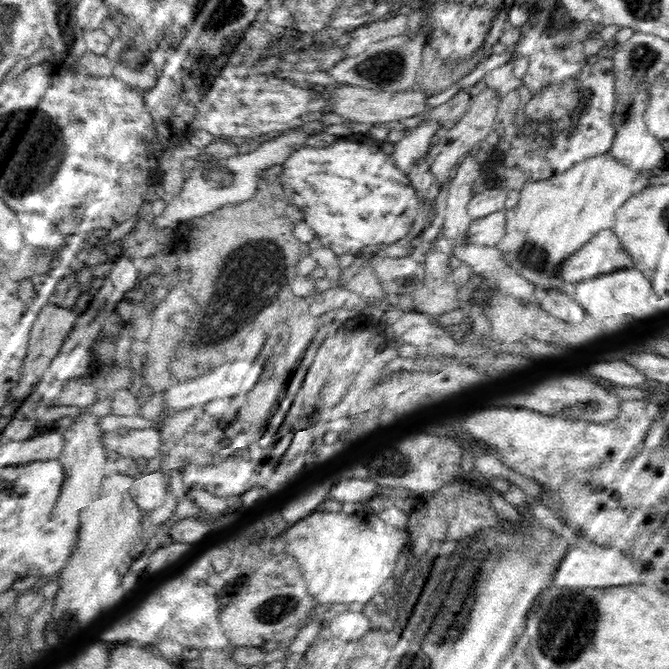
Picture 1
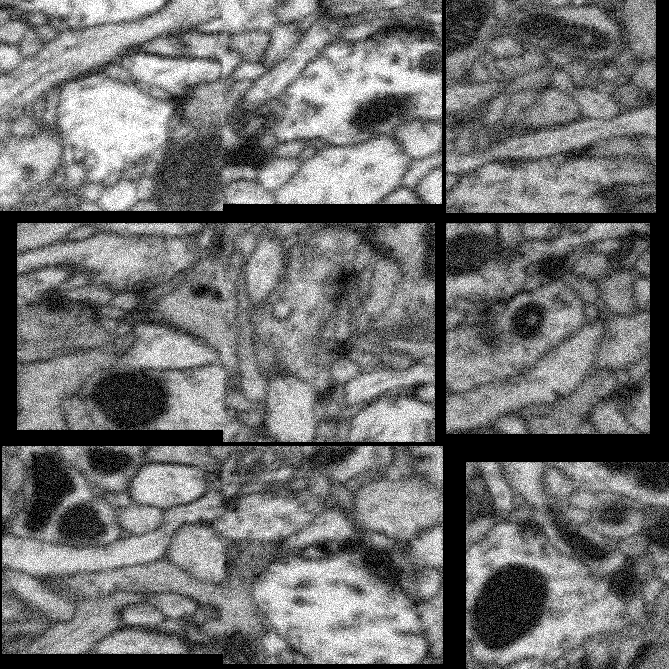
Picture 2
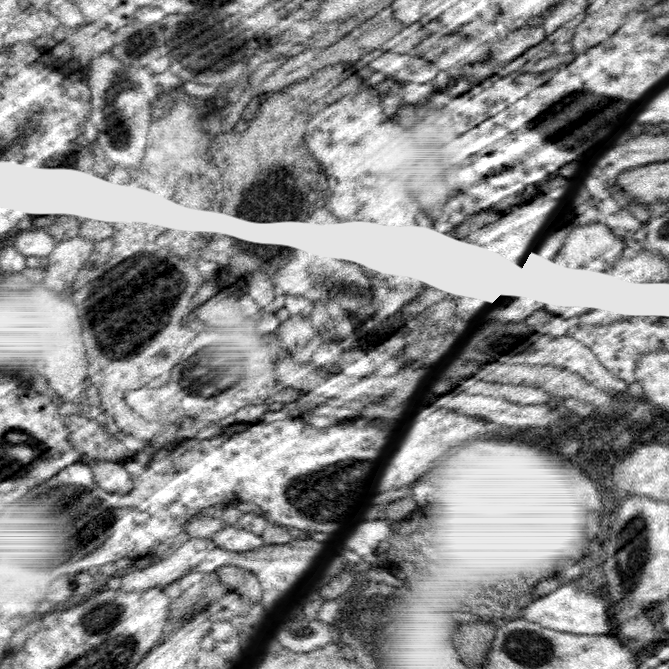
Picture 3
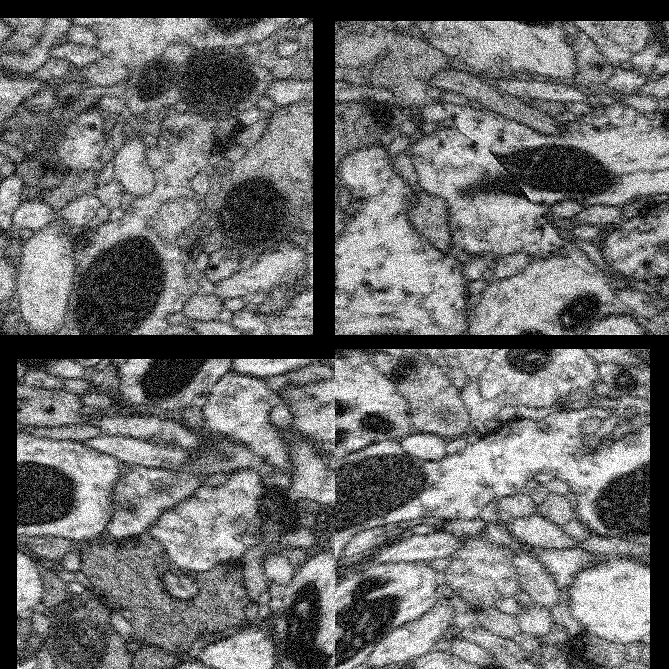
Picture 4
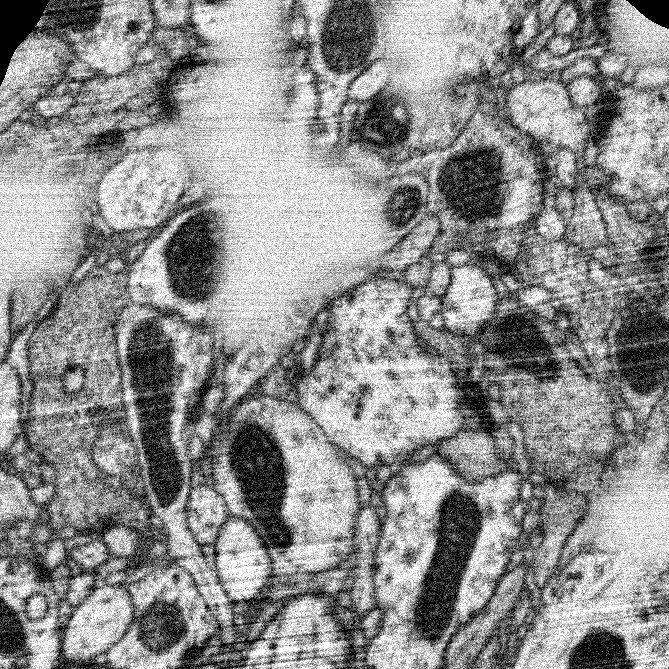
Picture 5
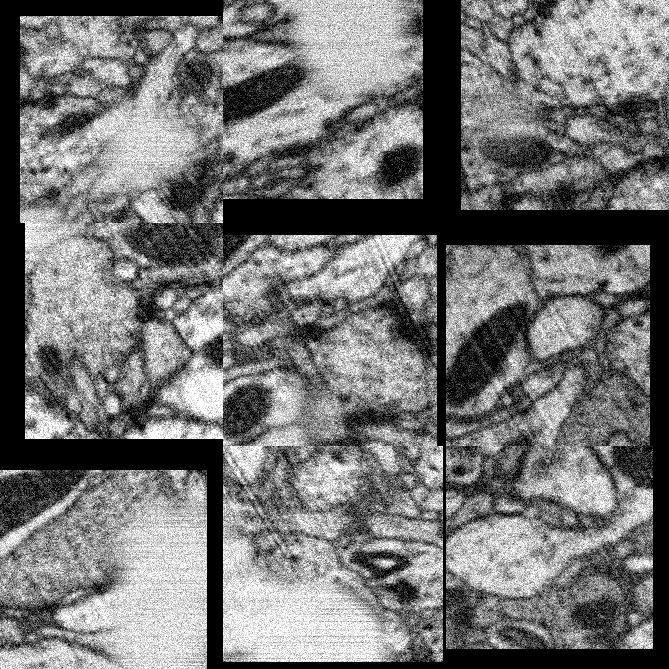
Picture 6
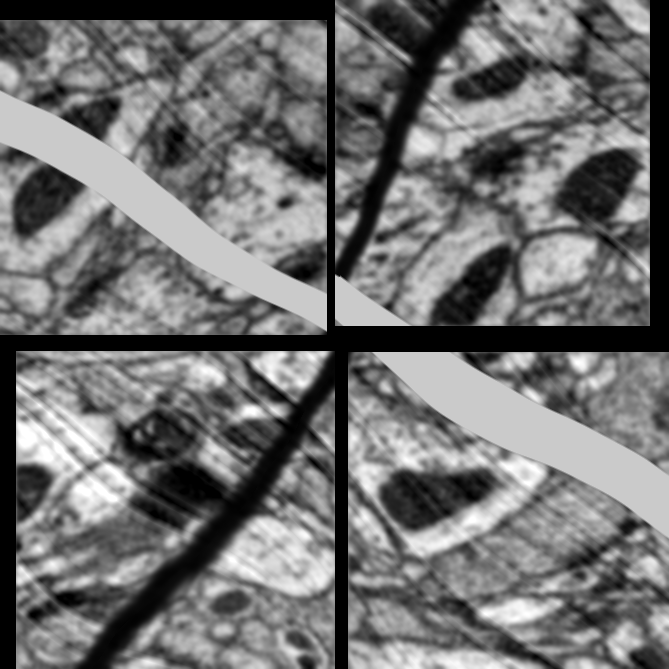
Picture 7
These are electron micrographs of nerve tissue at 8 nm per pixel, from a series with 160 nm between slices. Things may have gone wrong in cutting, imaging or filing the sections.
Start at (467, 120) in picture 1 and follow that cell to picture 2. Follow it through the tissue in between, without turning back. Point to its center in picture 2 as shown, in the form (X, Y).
(282, 41)

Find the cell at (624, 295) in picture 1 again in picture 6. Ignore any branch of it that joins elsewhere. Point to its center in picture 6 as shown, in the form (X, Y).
(566, 324)

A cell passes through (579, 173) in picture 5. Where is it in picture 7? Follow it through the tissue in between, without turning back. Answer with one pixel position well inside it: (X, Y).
(32, 294)

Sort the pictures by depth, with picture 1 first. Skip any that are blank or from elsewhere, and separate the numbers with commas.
1, 2, 3, 4, 5, 6, 7

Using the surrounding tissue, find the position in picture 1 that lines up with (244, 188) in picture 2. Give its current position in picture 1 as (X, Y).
(466, 238)

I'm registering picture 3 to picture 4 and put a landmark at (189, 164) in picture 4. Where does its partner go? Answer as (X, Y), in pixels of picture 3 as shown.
(191, 137)

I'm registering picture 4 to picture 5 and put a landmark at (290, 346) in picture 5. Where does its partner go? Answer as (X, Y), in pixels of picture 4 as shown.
(56, 396)

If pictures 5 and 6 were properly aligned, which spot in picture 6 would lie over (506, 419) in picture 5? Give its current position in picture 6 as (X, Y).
(119, 375)

